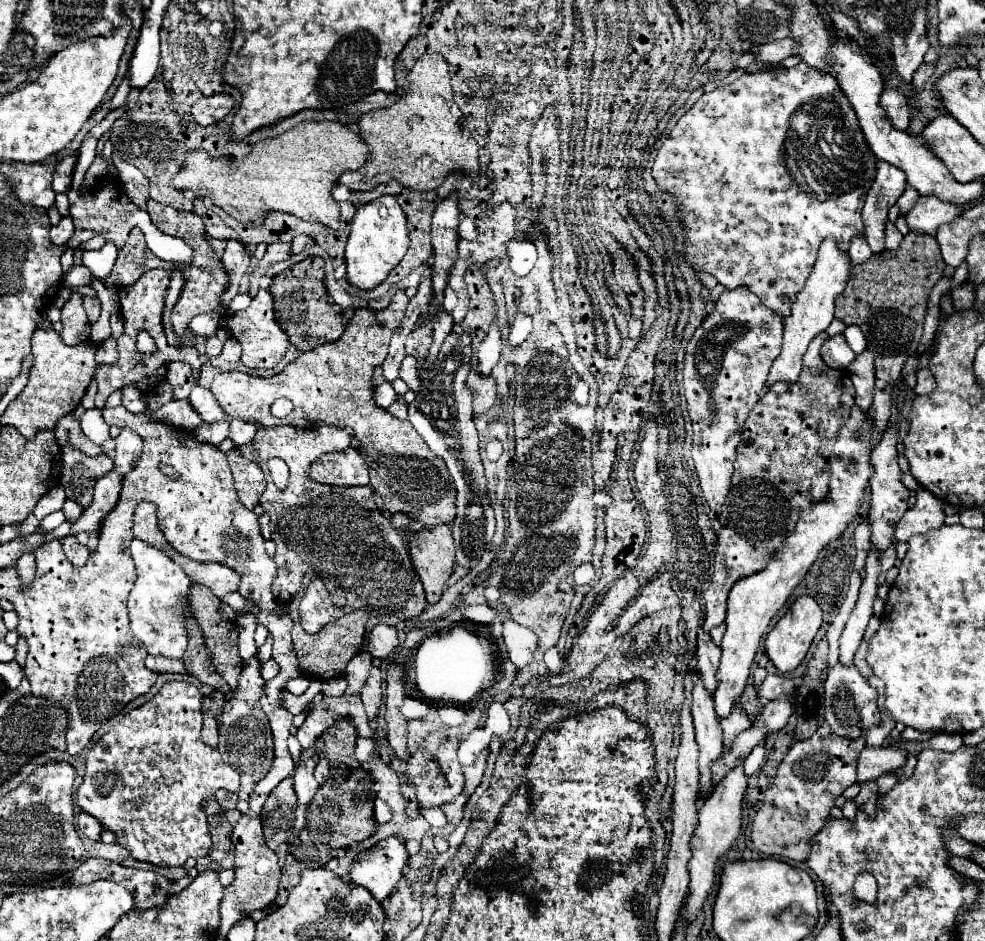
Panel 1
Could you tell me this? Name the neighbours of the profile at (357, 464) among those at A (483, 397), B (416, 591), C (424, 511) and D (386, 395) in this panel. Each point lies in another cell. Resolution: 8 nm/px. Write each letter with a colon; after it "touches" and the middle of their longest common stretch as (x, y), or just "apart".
A: apart
B: touches (329, 483)
C: touches (366, 465)
D: apart

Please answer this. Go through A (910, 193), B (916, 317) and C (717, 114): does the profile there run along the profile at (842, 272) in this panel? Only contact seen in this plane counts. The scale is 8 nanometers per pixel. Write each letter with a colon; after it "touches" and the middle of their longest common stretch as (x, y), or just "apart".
A: apart
B: touches (843, 291)
C: touches (812, 268)

